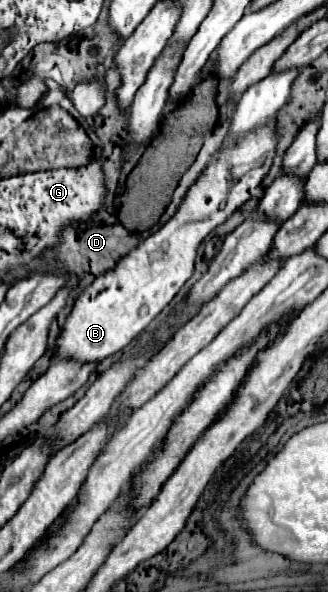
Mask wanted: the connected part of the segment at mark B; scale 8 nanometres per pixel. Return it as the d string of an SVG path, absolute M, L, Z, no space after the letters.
M270 120L266 128L254 130L238 146L216 152L208 168L188 190L178 212L156 234L142 240L128 256L124 256L114 270L108 270L84 288L60 330L56 358L72 354L82 362L104 360L124 350L170 304L194 272L194 258L200 242L216 226L224 224L268 174L276 148L274 126L274 120Z

